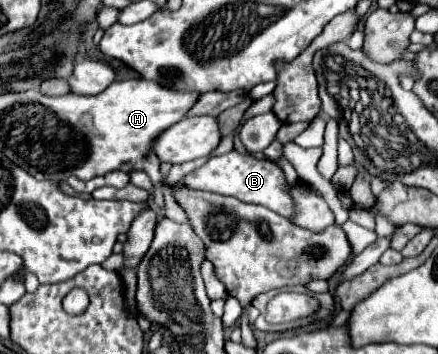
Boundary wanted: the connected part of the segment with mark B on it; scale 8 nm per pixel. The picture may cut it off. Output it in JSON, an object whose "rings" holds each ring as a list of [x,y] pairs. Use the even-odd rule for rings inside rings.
{"rings":[[[232,150],[222,156],[210,156],[208,162],[204,166],[200,166],[198,170],[194,170],[192,174],[188,174],[184,178],[184,182],[190,188],[202,188],[208,192],[234,196],[242,202],[266,206],[286,218],[290,218],[294,214],[294,202],[290,200],[290,194],[286,192],[284,172],[276,164],[272,164],[270,160],[260,160],[250,154],[240,154],[240,152]]]}

